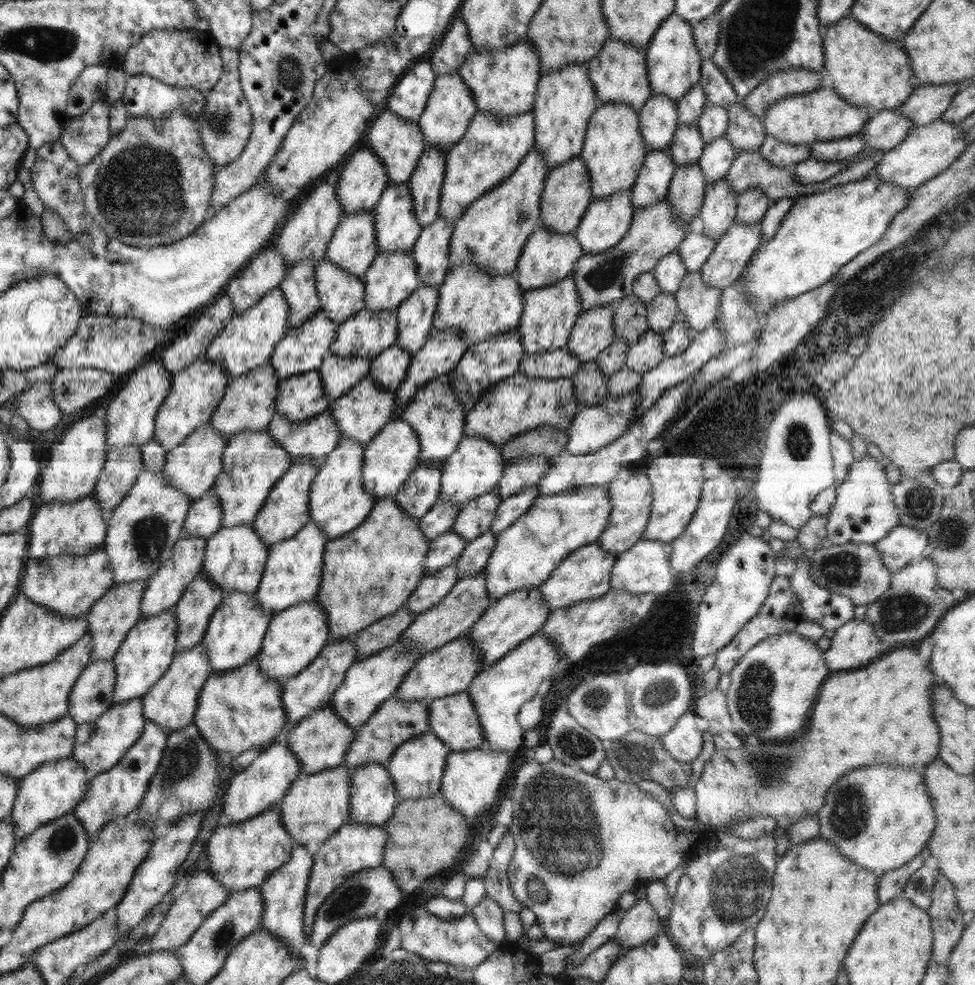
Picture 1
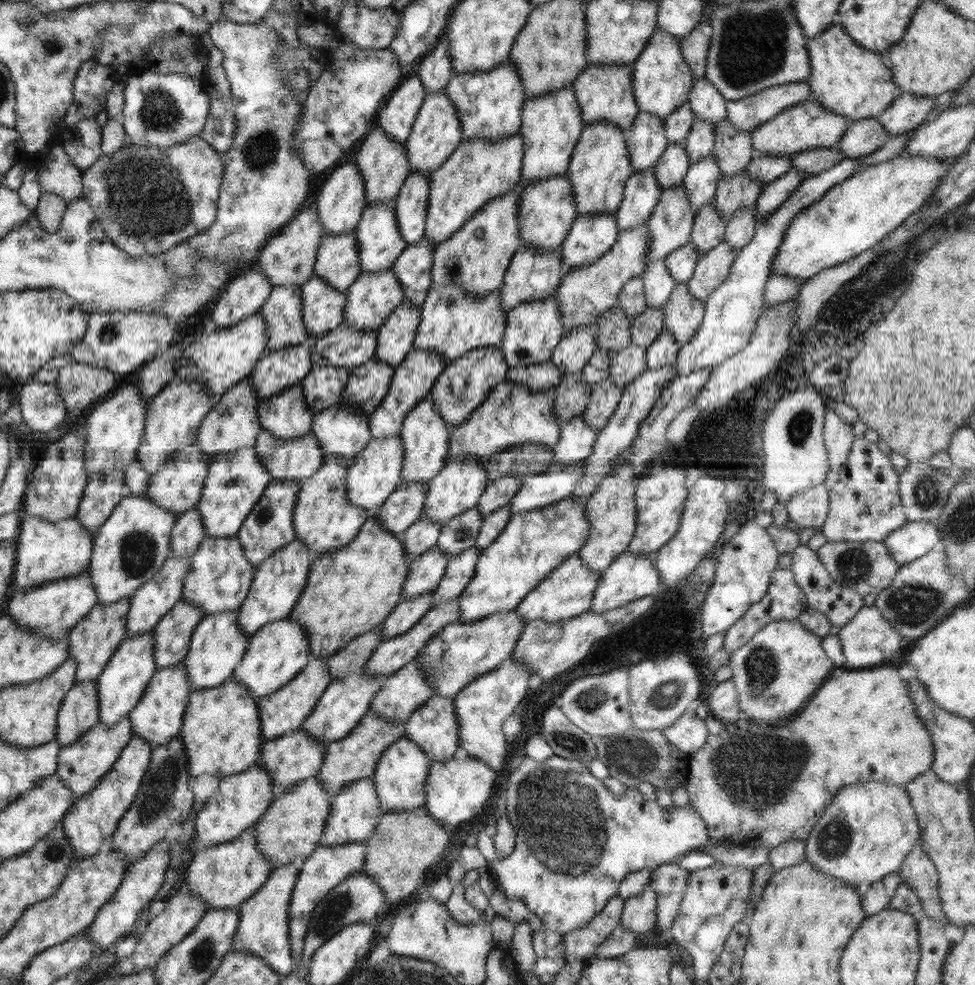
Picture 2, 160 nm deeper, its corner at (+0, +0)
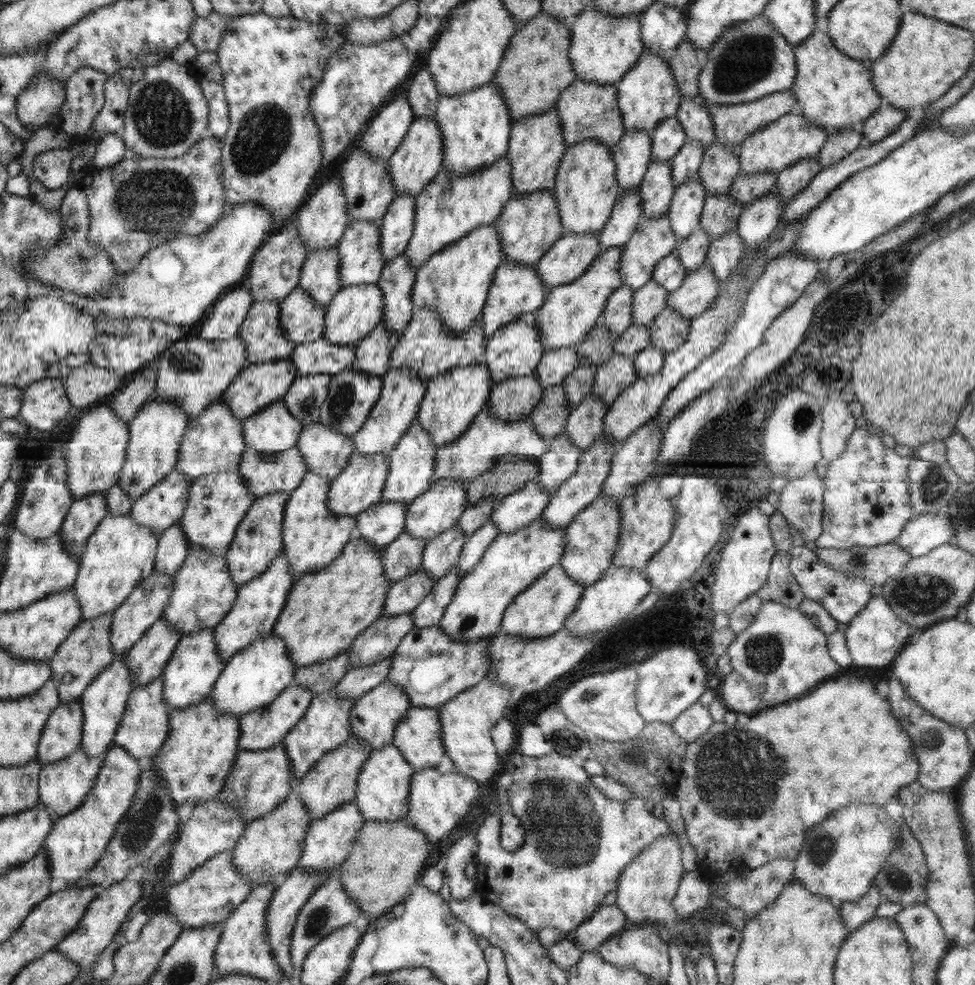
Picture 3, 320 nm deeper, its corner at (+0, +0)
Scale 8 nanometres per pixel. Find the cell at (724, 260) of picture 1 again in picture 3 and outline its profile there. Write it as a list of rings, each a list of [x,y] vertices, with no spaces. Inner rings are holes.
[[[703,264],[686,274],[678,290],[670,292],[667,307],[684,318],[696,318],[715,302],[720,289],[711,266]]]

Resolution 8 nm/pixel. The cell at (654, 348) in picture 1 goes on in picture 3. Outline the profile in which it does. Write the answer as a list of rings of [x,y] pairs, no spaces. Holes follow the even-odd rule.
[[[616,353],[598,367],[591,394],[611,405],[637,378],[634,358]]]

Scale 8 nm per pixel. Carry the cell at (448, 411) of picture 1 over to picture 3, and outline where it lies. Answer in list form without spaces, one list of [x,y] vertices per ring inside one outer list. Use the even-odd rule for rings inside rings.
[[[418,418],[412,422],[410,429],[406,431],[398,444],[388,452],[389,473],[386,477],[382,501],[411,503],[420,497],[431,484],[431,476],[434,474],[434,453],[438,449],[429,437],[428,433],[420,427]]]

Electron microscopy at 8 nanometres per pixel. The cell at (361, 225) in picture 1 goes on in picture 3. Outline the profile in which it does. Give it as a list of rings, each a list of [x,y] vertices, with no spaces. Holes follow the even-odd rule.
[[[337,247],[309,251],[301,266],[298,285],[320,306],[328,306],[342,288],[339,279]]]

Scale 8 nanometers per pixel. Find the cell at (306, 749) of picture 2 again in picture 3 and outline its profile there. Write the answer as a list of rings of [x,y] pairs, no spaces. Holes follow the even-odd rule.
[[[277,744],[268,750],[238,750],[233,767],[225,778],[223,789],[216,798],[225,804],[237,804],[237,810],[245,820],[252,821],[274,810],[292,790],[292,782],[296,780],[291,773],[291,760],[285,753],[283,744]],[[240,770],[248,770],[252,776],[242,780]]]

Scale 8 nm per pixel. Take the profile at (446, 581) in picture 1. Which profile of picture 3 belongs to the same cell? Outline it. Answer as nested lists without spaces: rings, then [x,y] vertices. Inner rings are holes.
[[[411,613],[380,616],[349,646],[349,664],[368,666],[390,657],[400,641],[415,627]]]

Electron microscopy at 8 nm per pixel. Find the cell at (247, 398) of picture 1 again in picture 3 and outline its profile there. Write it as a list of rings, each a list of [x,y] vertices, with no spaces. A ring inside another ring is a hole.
[[[214,402],[197,418],[190,419],[189,429],[181,436],[175,469],[183,472],[192,482],[202,474],[239,470],[241,454],[247,447],[242,424],[243,420],[236,419],[225,402]]]

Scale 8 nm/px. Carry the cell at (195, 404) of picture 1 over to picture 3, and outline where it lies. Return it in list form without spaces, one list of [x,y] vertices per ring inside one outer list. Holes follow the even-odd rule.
[[[158,399],[142,406],[128,426],[129,443],[117,482],[130,500],[135,501],[172,472],[176,466],[181,436],[189,429],[189,424],[190,417],[173,401]]]

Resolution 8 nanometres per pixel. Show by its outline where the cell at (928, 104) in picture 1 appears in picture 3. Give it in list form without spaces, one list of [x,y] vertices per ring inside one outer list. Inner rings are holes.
[[[883,105],[878,107],[865,121],[860,124],[861,133],[866,143],[878,142],[898,128],[908,118],[906,110]]]

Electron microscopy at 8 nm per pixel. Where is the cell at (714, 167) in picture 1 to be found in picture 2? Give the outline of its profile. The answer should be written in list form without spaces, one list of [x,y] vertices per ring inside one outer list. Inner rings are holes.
[[[713,156],[692,163],[683,178],[690,206],[697,212],[714,201],[717,184],[721,178],[720,167]]]

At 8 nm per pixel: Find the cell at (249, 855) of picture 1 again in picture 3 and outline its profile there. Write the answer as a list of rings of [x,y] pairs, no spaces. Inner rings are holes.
[[[224,850],[192,871],[188,877],[166,890],[166,911],[177,918],[185,928],[200,928],[222,923],[252,892],[254,884],[240,875],[232,863],[232,851]]]

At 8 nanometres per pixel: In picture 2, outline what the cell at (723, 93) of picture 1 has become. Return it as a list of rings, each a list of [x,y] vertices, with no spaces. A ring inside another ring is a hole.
[[[704,77],[693,82],[687,103],[696,118],[717,123],[727,118],[726,101],[716,87]]]

